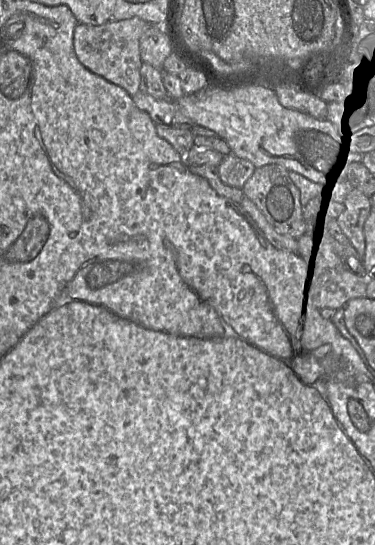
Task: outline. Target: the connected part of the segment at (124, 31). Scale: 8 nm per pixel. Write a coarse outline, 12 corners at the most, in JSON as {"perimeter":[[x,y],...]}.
{"perimeter":[[139,17],[78,22],[75,53],[88,70],[140,91]]}

